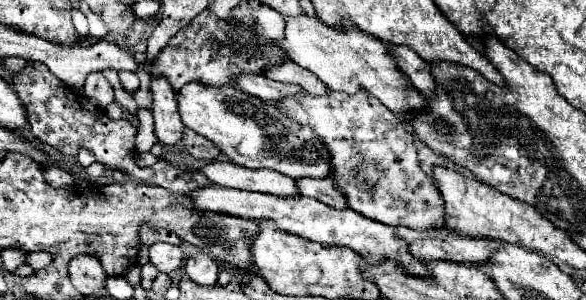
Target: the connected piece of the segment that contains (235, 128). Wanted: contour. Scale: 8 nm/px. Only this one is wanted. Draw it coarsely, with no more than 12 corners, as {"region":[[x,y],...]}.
{"region":[[187,83],[179,115],[233,163],[327,177],[311,127],[235,85]]}

